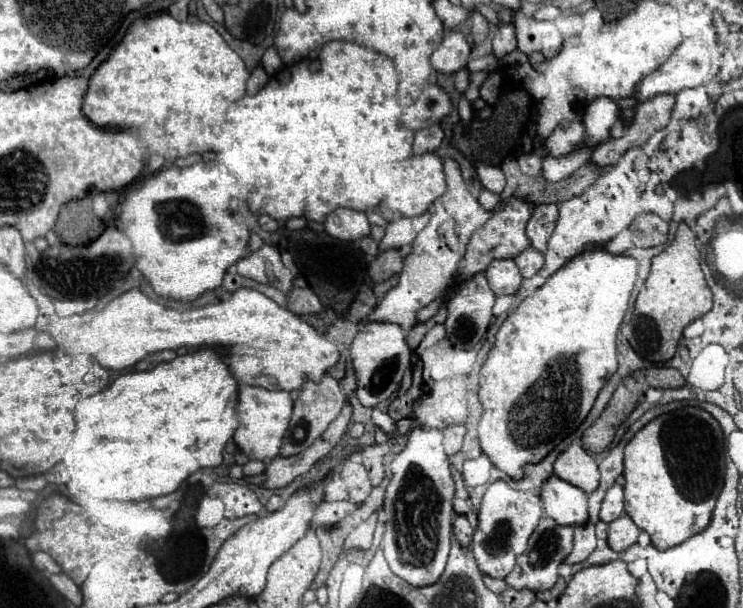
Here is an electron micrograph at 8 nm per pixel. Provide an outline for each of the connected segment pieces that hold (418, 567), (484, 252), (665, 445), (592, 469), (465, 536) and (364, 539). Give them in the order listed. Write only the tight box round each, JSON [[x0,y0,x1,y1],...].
[[382,429,454,587],[456,197,534,281],[624,405,724,549],[554,443,600,493],[454,515,474,547],[344,513,378,549]]

